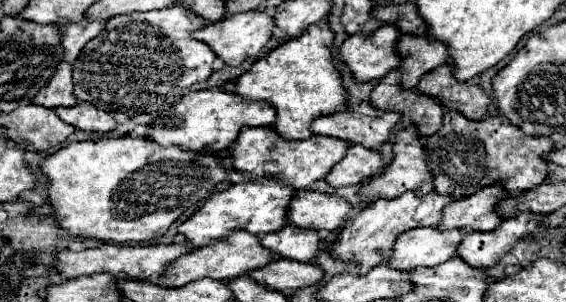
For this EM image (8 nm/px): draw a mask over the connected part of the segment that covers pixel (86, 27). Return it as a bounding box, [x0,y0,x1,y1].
[58,18,104,64]

